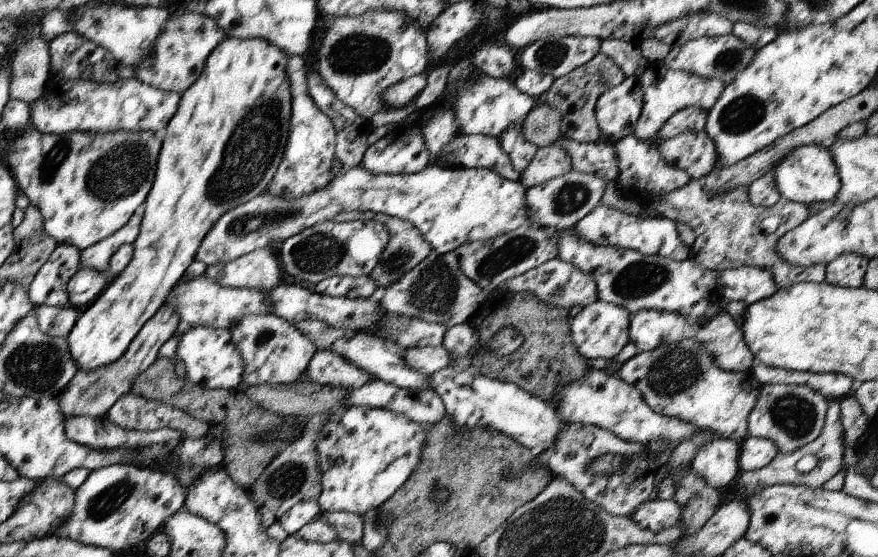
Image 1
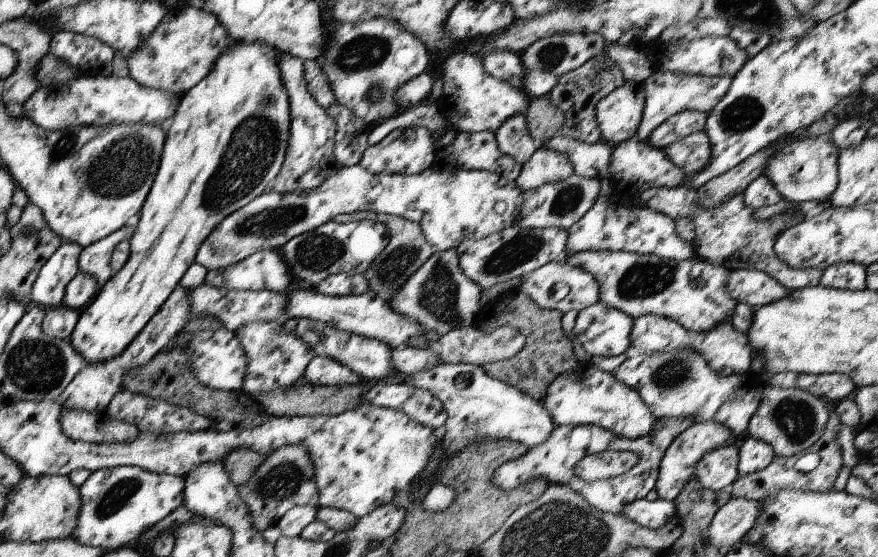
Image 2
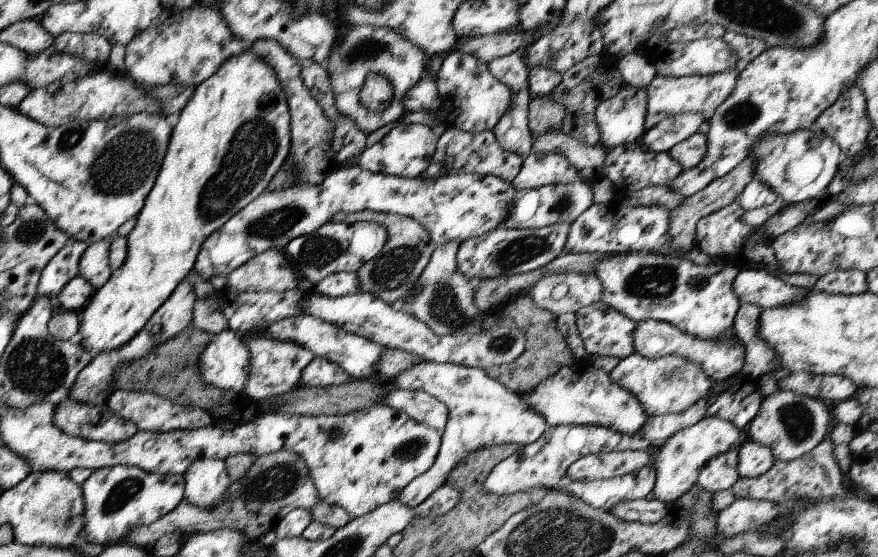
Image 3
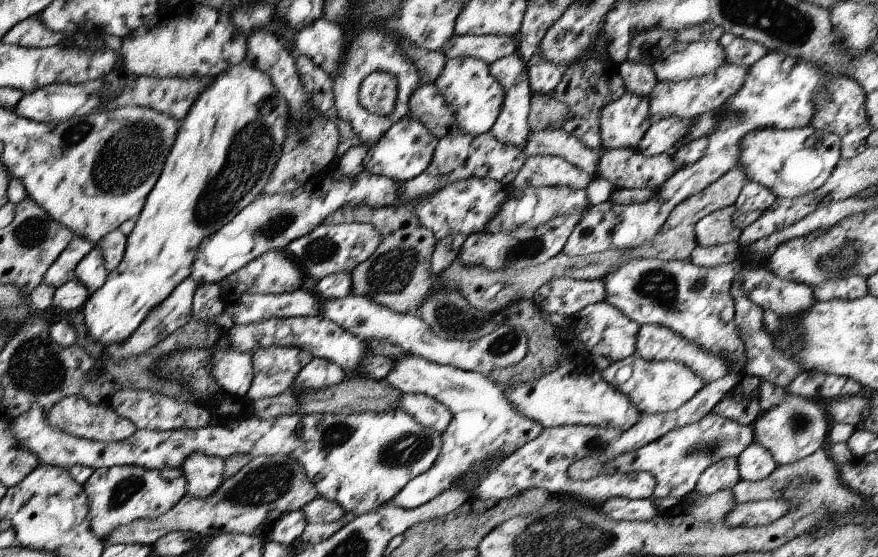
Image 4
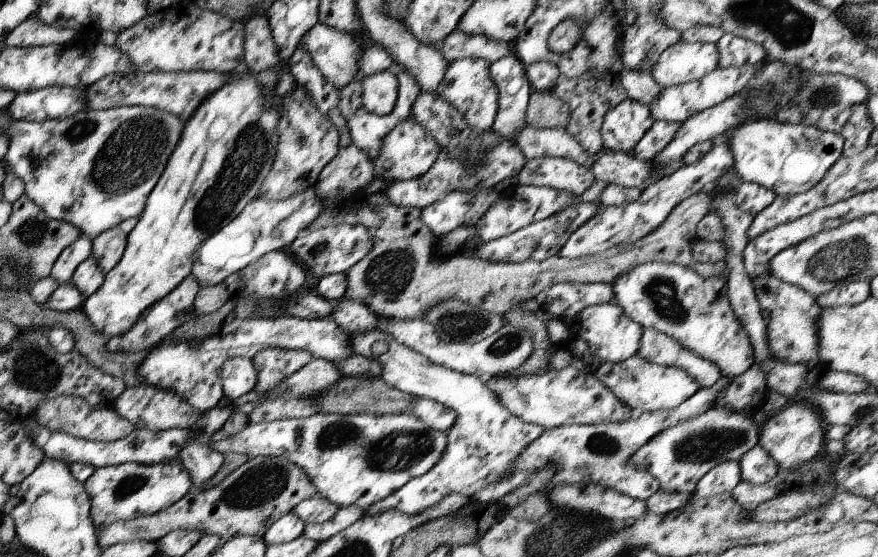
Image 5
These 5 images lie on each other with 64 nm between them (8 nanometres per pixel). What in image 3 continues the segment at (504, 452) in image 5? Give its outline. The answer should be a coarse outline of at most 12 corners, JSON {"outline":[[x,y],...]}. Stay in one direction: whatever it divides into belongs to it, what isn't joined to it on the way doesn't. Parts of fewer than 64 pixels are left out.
{"outline":[[421,361],[389,385],[448,412],[433,465],[399,492],[417,507],[469,452],[548,428],[479,368]]}

